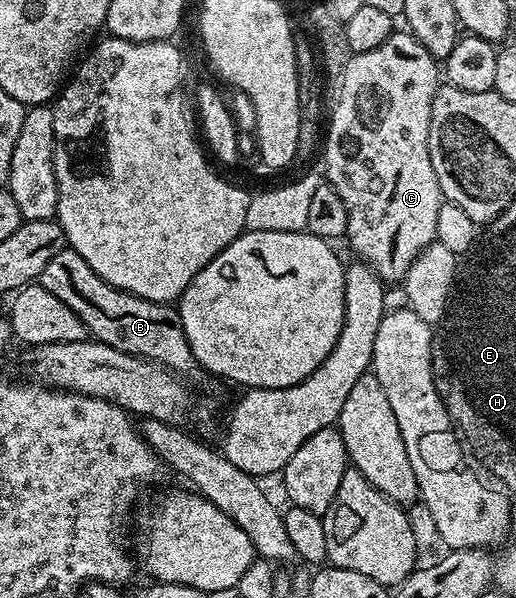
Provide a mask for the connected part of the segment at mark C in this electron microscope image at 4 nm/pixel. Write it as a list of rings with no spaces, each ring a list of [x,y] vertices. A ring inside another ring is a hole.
[[[408,31],[391,32],[385,44],[373,49],[368,53],[356,53],[350,58],[340,76],[342,90],[338,93],[338,102],[334,105],[334,114],[329,114],[328,128],[324,133],[324,153],[326,149],[326,171],[324,177],[328,184],[340,195],[344,207],[348,211],[347,229],[345,240],[350,240],[354,253],[359,262],[368,265],[370,270],[383,282],[398,283],[405,278],[406,274],[414,267],[415,261],[426,252],[429,245],[436,241],[436,218],[440,216],[440,207],[444,203],[440,183],[436,179],[436,171],[432,171],[432,159],[428,151],[428,131],[432,119],[432,101],[440,88],[440,65],[439,62],[414,38]]]

